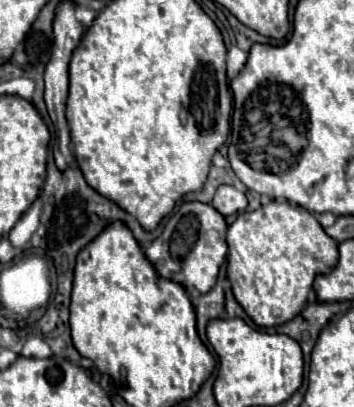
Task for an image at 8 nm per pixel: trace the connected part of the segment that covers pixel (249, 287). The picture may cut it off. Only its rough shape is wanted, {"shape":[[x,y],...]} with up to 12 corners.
{"shape":[[270,201],[226,241],[232,293],[258,327],[294,319],[338,243]]}

